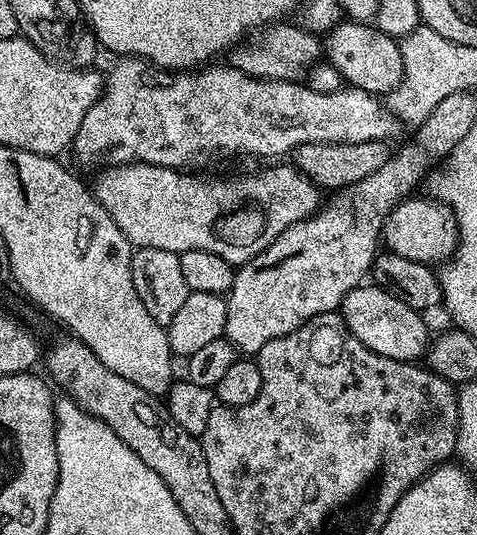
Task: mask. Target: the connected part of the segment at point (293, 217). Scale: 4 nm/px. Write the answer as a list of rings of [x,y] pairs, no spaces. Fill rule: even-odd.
[[[125,163],[106,168],[99,179],[91,183],[93,196],[107,209],[111,221],[129,239],[134,248],[150,247],[182,252],[191,249],[207,249],[232,263],[234,268],[251,261],[283,229],[303,220],[315,212],[323,201],[322,188],[317,187],[307,176],[292,165],[269,167],[258,175],[241,175],[238,179],[225,181],[205,181],[195,175],[184,175],[184,170],[176,167],[160,167],[150,163]]]

